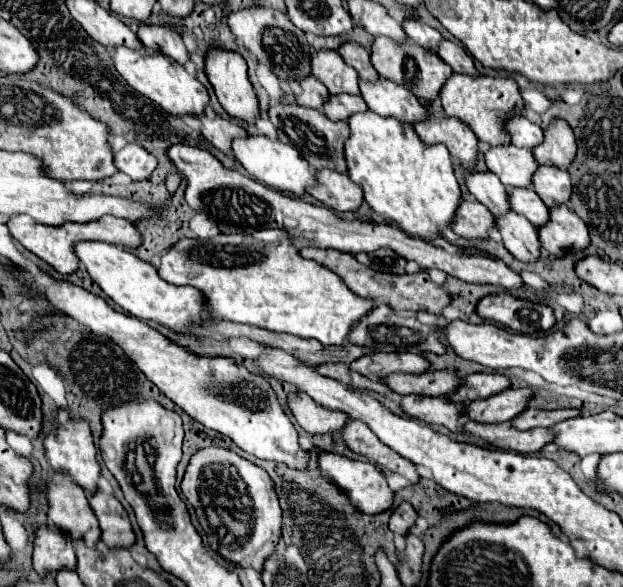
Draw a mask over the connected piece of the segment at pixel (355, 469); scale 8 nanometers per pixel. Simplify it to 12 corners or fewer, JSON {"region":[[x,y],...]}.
{"region":[[323,452],[323,476],[363,514],[391,510],[395,492],[367,462]]}

